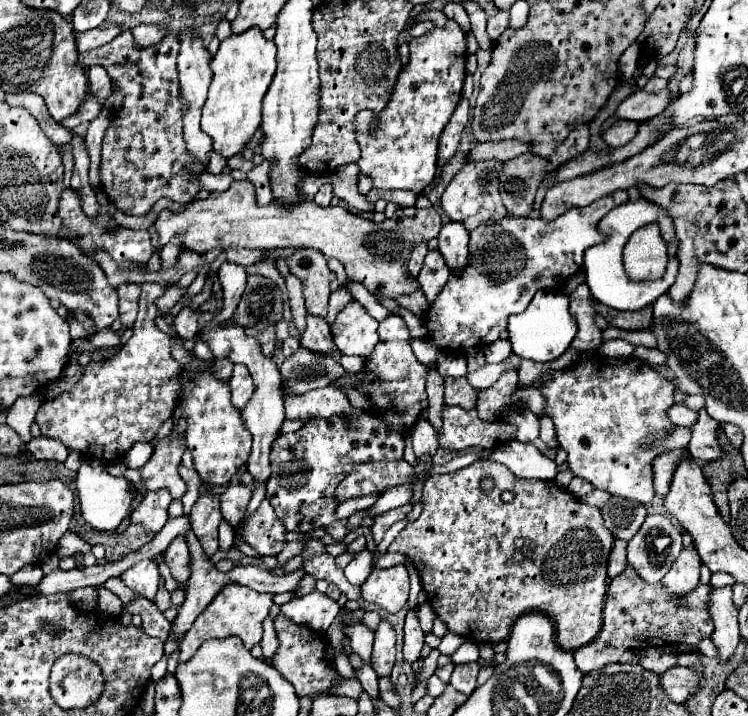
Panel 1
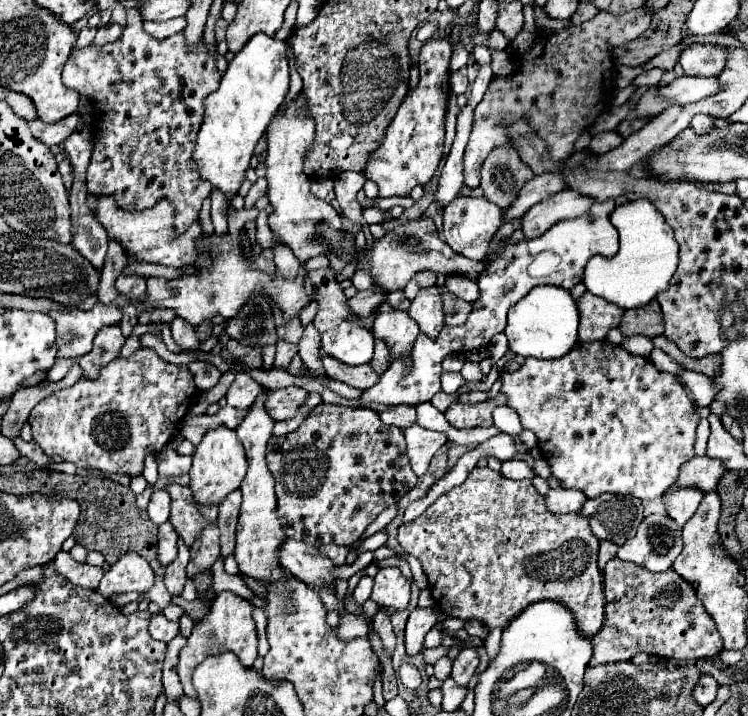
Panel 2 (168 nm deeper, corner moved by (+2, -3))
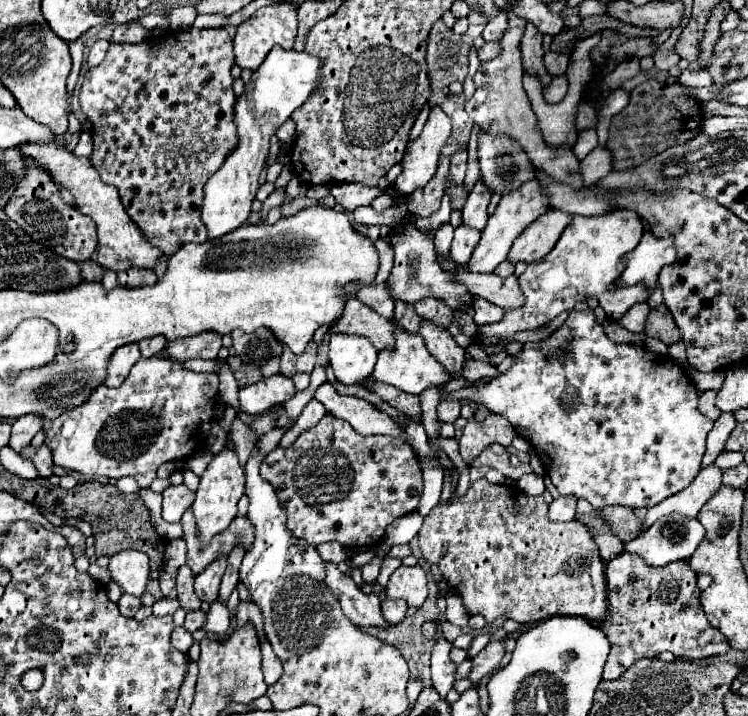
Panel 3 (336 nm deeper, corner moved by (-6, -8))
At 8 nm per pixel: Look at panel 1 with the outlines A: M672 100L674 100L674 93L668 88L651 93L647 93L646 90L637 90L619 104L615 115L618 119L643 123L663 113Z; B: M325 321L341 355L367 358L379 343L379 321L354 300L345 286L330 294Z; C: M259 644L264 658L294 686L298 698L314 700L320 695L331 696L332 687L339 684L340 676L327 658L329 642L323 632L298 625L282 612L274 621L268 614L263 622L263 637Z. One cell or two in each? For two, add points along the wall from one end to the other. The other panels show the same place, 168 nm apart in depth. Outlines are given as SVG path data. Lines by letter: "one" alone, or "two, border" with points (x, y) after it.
A: one
B: two, border (353, 300), (340, 312), (329, 324)
C: two, border (273, 621), (272, 624), (278, 643), (275, 652), (267, 660)

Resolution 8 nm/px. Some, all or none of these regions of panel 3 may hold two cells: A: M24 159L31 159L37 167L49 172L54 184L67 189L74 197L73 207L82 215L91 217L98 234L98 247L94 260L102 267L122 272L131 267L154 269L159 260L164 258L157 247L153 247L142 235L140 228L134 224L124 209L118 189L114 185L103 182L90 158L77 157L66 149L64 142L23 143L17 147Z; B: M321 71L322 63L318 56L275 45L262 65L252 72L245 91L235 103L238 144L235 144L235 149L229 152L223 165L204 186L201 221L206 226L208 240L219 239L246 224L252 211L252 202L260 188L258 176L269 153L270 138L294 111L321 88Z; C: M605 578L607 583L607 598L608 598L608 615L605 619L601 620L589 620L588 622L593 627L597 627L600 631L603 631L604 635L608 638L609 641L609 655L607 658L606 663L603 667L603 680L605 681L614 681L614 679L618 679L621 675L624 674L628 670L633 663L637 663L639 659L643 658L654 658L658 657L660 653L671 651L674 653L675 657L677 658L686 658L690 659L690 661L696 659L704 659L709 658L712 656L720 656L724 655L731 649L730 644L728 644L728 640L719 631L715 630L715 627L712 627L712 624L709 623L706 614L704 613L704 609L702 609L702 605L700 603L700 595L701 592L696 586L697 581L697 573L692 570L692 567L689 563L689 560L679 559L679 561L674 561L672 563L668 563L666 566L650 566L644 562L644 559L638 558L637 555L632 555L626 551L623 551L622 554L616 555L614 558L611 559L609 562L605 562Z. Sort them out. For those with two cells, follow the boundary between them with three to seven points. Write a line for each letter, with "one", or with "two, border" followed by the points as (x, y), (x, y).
A: one
B: one
C: one

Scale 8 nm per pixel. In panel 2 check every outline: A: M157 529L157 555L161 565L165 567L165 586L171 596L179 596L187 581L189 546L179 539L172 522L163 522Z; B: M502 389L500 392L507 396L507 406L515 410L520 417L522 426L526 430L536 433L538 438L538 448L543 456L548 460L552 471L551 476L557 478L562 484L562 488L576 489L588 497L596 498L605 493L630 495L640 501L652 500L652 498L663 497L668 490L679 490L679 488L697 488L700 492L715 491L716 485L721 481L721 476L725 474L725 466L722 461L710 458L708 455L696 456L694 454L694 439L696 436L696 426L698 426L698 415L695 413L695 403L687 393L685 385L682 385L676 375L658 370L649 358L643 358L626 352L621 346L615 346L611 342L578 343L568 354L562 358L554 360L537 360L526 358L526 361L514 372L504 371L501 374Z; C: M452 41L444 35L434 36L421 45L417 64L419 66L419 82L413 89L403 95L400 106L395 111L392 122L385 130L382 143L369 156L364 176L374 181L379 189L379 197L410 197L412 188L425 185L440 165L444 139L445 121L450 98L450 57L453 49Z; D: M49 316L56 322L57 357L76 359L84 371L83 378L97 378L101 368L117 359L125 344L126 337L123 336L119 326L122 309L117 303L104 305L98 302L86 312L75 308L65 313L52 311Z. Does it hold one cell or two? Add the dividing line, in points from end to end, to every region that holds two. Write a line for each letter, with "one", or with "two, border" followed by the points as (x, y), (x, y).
A: two, border (178, 538), (176, 540), (175, 557), (164, 566)
B: two, border (695, 455), (680, 467), (669, 489)
C: one
D: two, border (118, 325), (103, 326), (94, 335), (89, 351), (76, 359)

